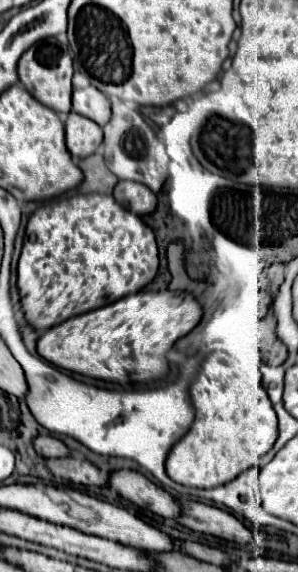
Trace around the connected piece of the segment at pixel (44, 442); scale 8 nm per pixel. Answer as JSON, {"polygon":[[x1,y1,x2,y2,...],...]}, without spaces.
{"polygon":[[39,436,35,440,35,450,43,458,65,458,65,456,71,456,71,450,61,440,57,440,53,436]]}

